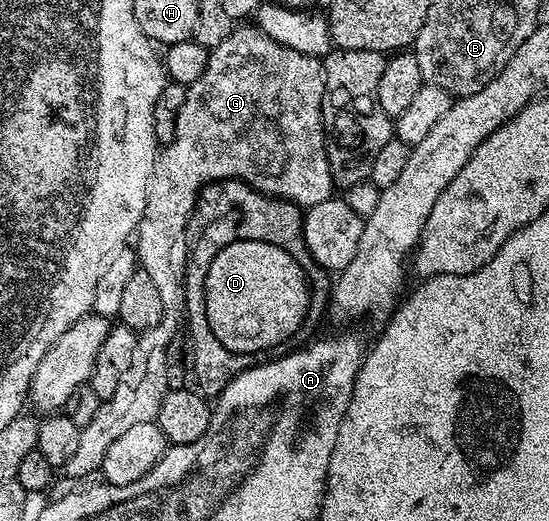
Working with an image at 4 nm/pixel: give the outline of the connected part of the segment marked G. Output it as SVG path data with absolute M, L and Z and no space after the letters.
M248 26L237 27L226 38L226 42L222 42L217 48L209 51L206 70L202 70L202 78L198 78L198 82L187 85L188 93L186 94L186 102L182 102L182 110L178 110L174 138L159 149L156 161L154 162L154 174L150 174L150 186L146 194L146 210L142 214L140 225L137 226L134 233L134 247L139 267L146 274L150 274L150 279L154 281L154 286L158 286L158 295L162 298L162 318L158 322L158 326L139 333L132 369L126 373L122 382L118 382L118 390L114 390L114 395L98 406L98 414L94 414L94 418L90 418L88 425L81 428L78 447L74 450L70 462L64 464L62 469L63 475L83 478L83 476L90 475L91 472L93 474L99 473L102 466L102 458L106 458L106 450L110 450L110 445L120 435L126 434L126 430L130 430L133 426L138 426L138 422L155 421L158 410L164 401L164 396L170 390L170 383L168 384L168 356L164 351L167 350L168 343L175 338L176 331L179 328L181 331L182 321L186 316L184 310L184 271L188 265L188 254L190 251L188 239L186 238L186 230L188 229L188 219L196 205L196 198L200 195L200 189L205 184L212 183L213 180L242 180L251 188L255 188L257 192L263 192L266 196L277 196L280 200L289 200L291 204L298 204L304 210L318 206L318 202L326 202L333 199L334 185L332 175L330 174L328 146L324 134L324 119L322 118L322 98L324 97L323 59L318 56L311 56L310 54L302 54L298 50L292 50L290 46L282 46L282 42L274 42L274 38L270 38L265 32L260 31L255 26L244 27Z

